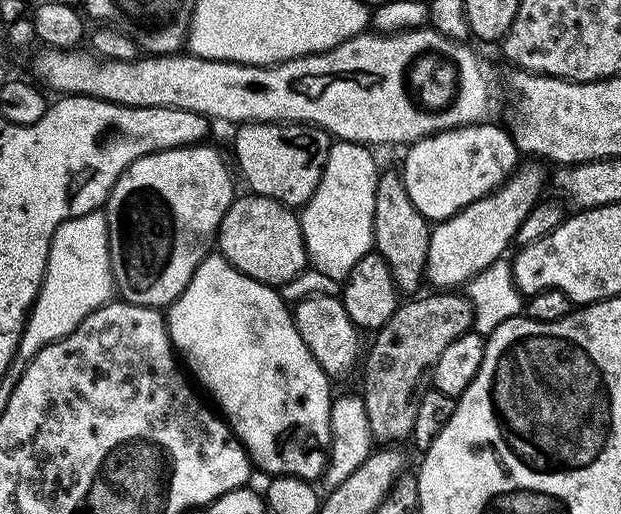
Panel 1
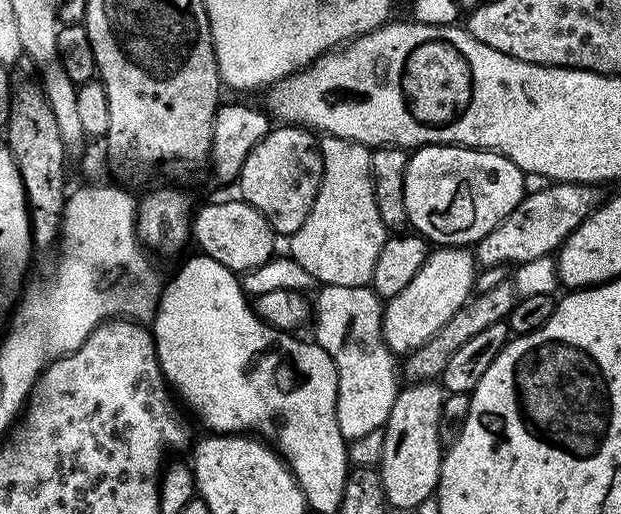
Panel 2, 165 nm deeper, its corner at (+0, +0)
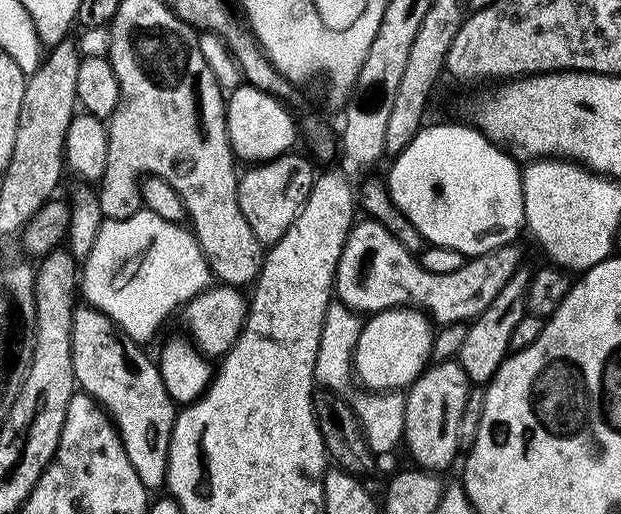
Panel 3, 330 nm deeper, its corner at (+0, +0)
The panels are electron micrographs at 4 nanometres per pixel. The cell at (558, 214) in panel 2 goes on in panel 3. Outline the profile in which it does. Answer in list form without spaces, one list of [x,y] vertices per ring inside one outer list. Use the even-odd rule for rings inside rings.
[[[360,218],[353,223],[350,234],[346,238],[344,243],[344,249],[342,250],[342,258],[338,262],[336,267],[336,278],[334,281],[334,296],[339,303],[345,305],[345,307],[352,309],[357,314],[371,314],[374,312],[385,312],[387,308],[414,308],[425,314],[427,314],[437,325],[443,326],[446,324],[462,324],[465,322],[471,322],[476,319],[477,316],[482,314],[482,310],[486,310],[486,306],[490,306],[490,302],[494,302],[494,298],[498,298],[498,290],[502,290],[502,286],[506,286],[506,282],[510,282],[510,278],[517,270],[522,266],[522,260],[520,260],[520,252],[516,249],[515,243],[502,246],[498,250],[490,250],[486,254],[481,256],[473,256],[465,259],[464,265],[458,270],[454,270],[454,274],[430,274],[420,264],[419,259],[413,253],[406,250],[406,246],[402,246],[402,242],[398,242],[398,238],[394,238],[394,234],[390,234],[390,230],[386,230],[386,226],[382,226],[377,220],[369,220],[367,218]]]

